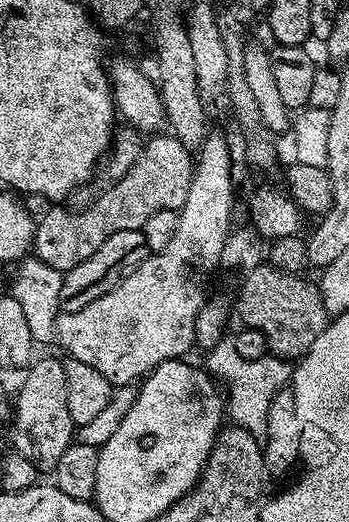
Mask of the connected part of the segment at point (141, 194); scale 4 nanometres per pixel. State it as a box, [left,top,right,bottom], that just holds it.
[32,134,194,274]

